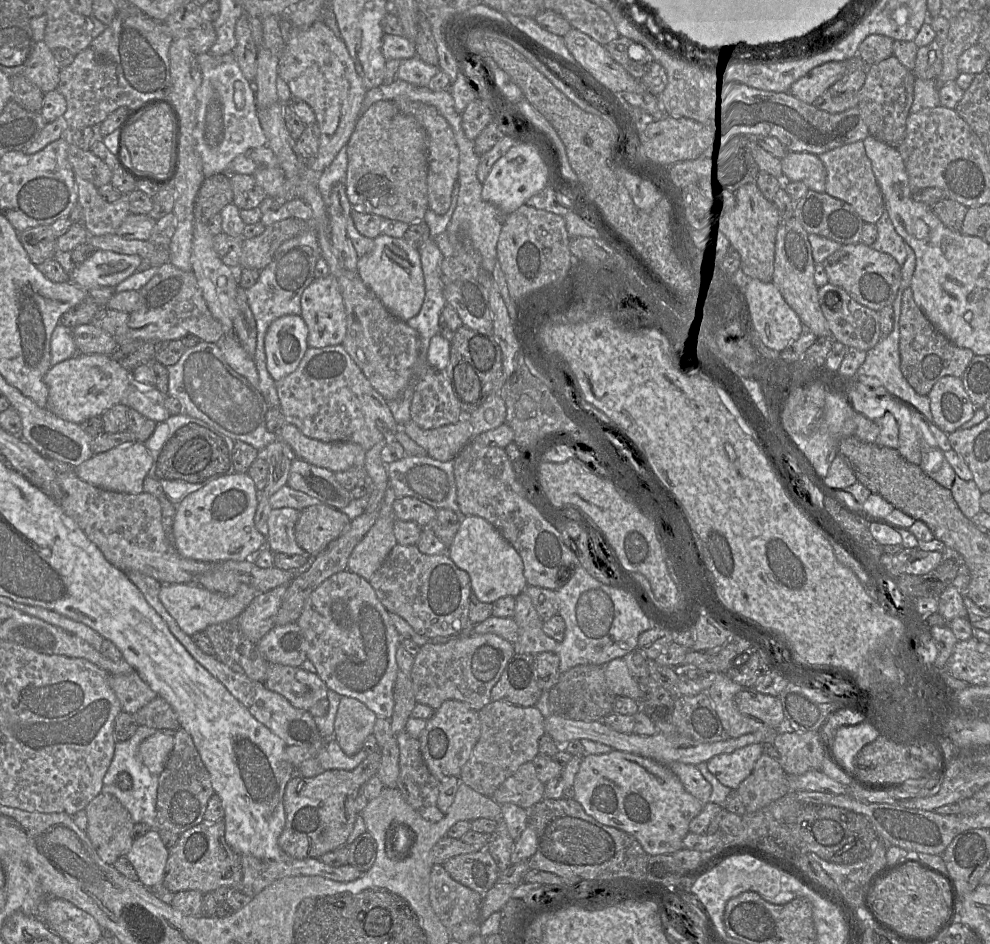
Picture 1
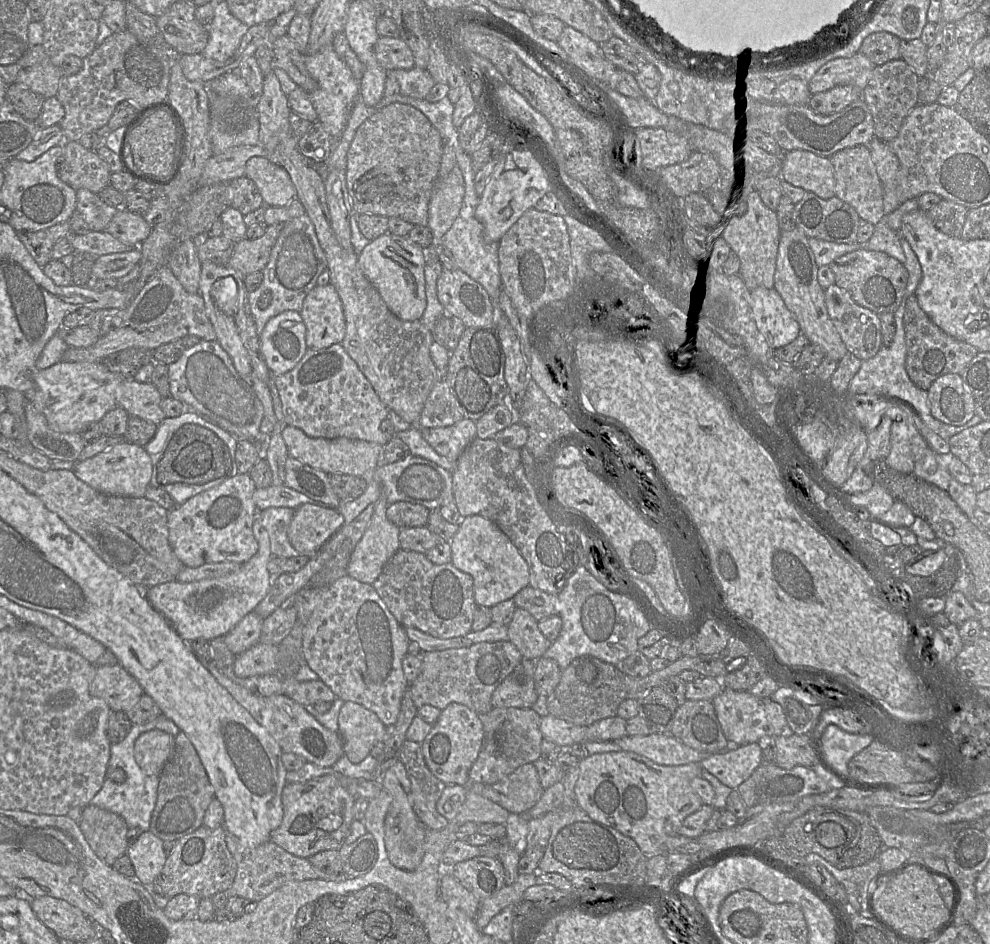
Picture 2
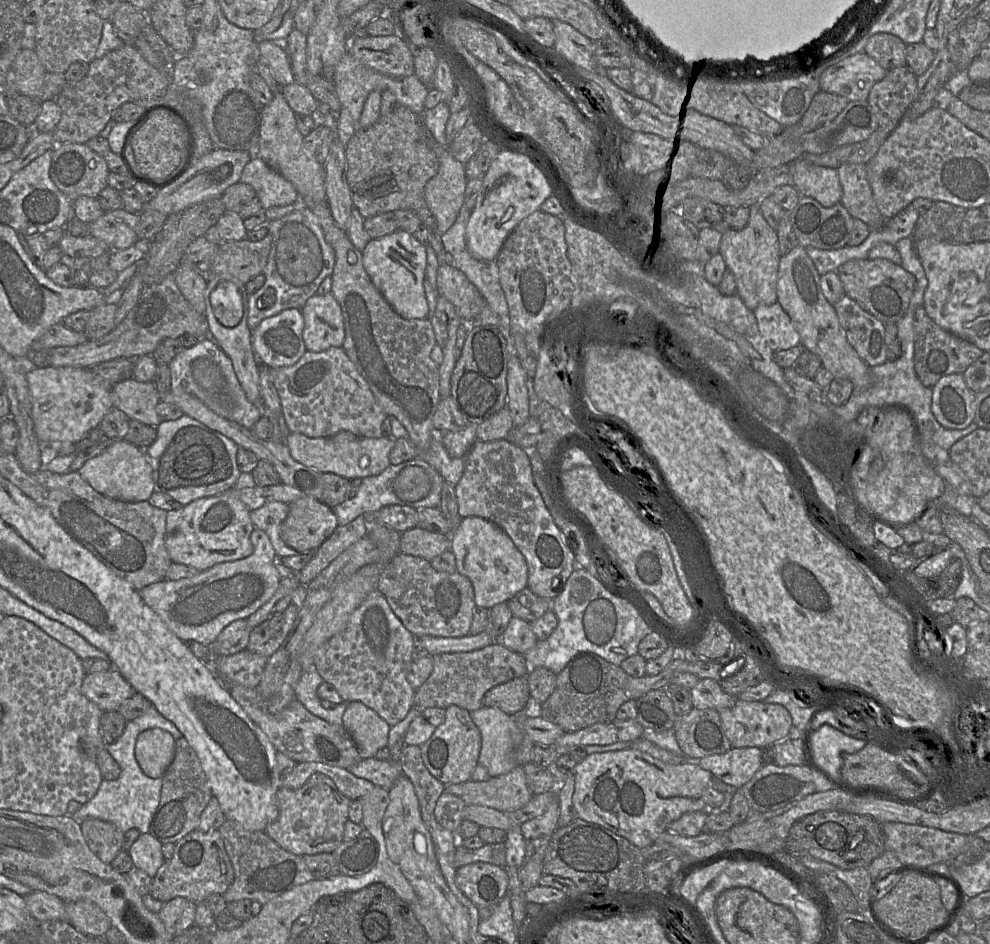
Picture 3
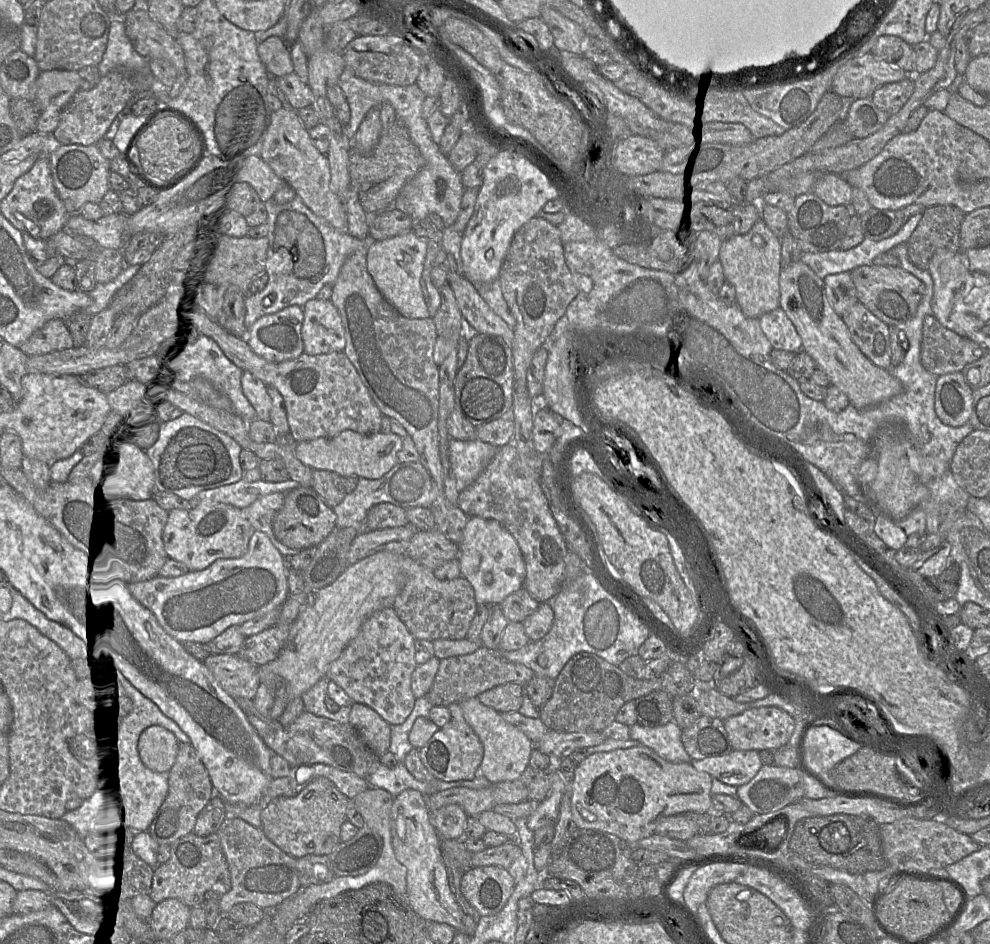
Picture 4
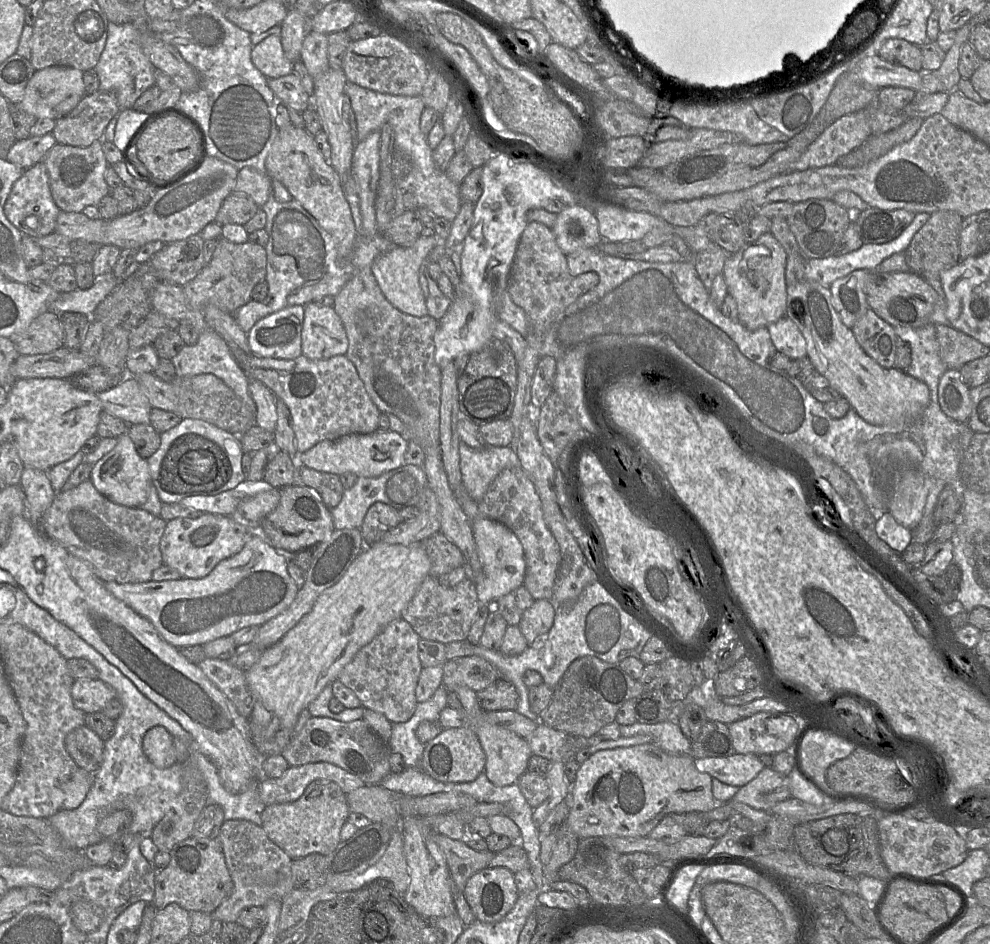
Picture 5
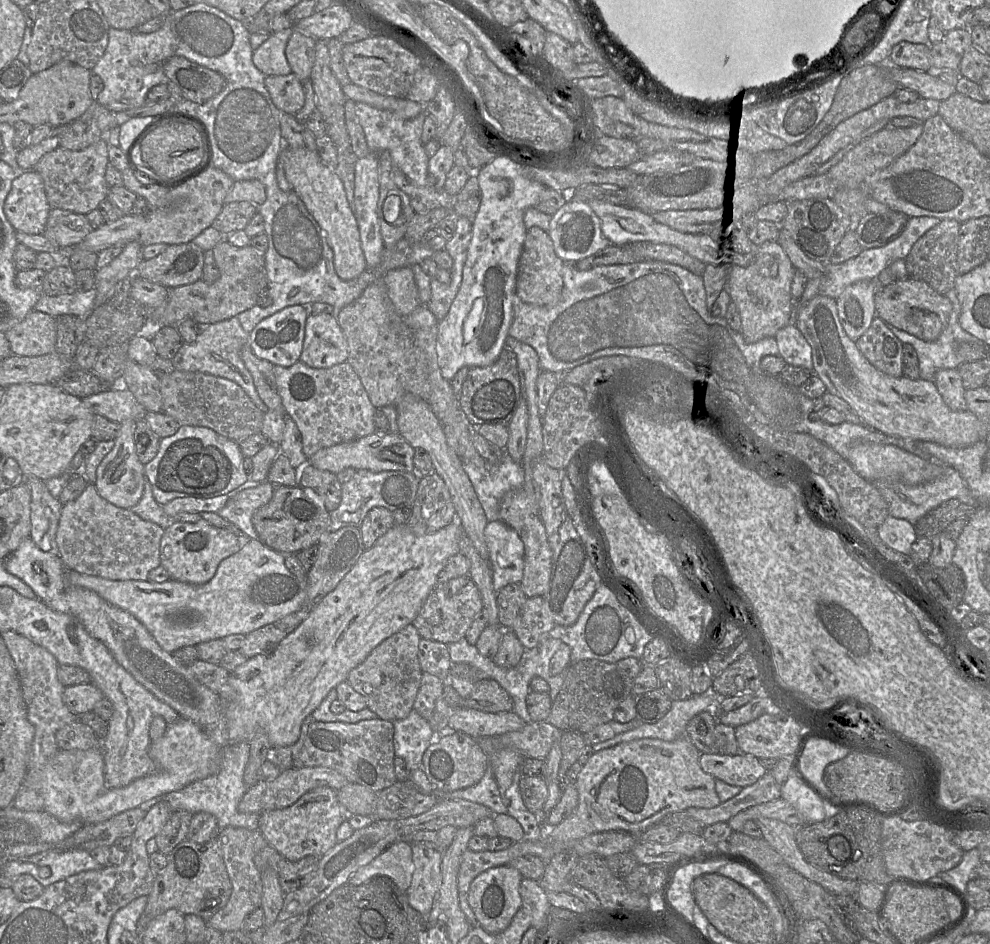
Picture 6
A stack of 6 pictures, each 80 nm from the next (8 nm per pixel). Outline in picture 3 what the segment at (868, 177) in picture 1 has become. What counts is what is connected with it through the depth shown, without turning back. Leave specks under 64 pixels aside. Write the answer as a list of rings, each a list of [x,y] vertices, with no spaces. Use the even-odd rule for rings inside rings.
[[[842,164],[837,169],[842,187],[840,203],[853,218],[874,226],[883,216],[879,212],[867,179],[865,164]]]

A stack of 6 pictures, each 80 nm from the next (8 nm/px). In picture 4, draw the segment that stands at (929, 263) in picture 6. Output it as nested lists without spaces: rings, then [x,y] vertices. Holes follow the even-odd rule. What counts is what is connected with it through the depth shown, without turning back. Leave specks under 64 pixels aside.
[[[952,205],[927,207],[907,241],[912,264],[927,270],[937,250],[960,251],[960,227],[964,216],[962,210]]]

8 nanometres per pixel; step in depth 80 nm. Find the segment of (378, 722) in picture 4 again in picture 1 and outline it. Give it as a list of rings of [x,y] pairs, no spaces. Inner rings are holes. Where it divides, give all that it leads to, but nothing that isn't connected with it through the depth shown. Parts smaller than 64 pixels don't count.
[[[342,696],[336,714],[332,738],[339,744],[346,755],[353,756],[363,748],[366,737],[373,734],[376,719],[376,714],[364,703],[354,698]]]

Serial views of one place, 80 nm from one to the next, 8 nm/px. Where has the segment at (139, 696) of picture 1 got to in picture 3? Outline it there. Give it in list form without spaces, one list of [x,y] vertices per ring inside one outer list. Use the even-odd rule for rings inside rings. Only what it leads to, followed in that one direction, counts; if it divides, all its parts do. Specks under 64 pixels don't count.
[[[117,669],[87,674],[81,692],[103,712],[116,711],[136,691]]]

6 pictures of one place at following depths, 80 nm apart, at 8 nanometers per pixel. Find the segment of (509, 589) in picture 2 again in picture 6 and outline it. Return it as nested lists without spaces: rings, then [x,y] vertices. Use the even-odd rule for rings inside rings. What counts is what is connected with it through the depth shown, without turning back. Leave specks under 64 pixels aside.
[[[500,520],[488,522],[484,535],[495,591],[500,591],[510,583],[520,583],[525,555],[525,546],[520,535]]]

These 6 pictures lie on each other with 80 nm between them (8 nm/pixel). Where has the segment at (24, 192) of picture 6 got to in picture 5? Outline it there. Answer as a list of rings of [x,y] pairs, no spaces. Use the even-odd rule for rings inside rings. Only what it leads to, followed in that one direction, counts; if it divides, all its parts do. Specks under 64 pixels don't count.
[[[43,161],[26,169],[22,176],[14,182],[3,210],[8,220],[23,236],[37,238],[55,231],[60,209],[52,198],[49,176]]]

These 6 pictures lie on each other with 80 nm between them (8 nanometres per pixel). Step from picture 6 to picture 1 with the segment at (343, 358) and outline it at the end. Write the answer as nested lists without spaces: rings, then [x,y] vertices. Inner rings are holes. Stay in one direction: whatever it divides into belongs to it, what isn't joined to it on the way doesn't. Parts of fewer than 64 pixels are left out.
[[[329,274],[324,278],[315,278],[301,295],[301,317],[308,328],[308,346],[311,348],[324,348],[342,344],[346,335],[346,311],[342,294],[336,278]]]

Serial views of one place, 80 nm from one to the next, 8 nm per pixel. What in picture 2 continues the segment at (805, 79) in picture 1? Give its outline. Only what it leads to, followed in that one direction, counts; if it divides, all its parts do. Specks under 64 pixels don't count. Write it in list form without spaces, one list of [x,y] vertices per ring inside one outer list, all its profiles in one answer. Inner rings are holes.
[[[857,53],[849,58],[840,58],[829,61],[811,78],[809,82],[810,95],[825,92],[836,86],[852,85],[860,90],[861,97],[861,91],[867,85],[875,67],[877,66],[861,53]]]

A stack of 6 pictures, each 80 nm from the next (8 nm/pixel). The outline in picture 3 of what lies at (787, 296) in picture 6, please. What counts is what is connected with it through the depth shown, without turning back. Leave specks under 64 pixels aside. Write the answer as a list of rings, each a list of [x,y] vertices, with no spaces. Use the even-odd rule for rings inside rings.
[[[759,205],[749,206],[749,220],[742,229],[730,228],[722,235],[719,253],[736,280],[736,294],[750,310],[777,302],[776,285],[780,248],[776,229],[773,229],[760,211]]]

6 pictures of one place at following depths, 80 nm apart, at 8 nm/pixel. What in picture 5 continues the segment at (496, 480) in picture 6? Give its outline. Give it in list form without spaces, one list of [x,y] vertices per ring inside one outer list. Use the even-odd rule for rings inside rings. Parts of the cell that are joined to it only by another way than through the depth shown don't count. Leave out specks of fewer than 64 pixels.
[[[460,442],[460,470],[462,485],[469,495],[480,501],[491,483],[506,468],[521,468],[520,460],[510,446],[472,448]]]

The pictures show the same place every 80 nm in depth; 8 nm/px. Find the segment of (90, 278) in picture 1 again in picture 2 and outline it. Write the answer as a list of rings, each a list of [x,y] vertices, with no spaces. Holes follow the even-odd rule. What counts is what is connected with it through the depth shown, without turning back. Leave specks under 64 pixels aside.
[[[139,247],[126,252],[98,256],[93,264],[91,276],[101,279],[120,279],[140,264],[141,256]]]

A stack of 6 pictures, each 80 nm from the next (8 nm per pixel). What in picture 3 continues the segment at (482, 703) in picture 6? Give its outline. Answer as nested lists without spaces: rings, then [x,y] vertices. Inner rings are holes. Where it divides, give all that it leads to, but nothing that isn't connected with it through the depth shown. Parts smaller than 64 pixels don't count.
[[[527,676],[515,678],[490,689],[483,705],[496,707],[510,715],[522,714],[530,698]]]

